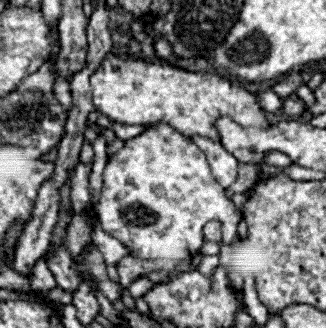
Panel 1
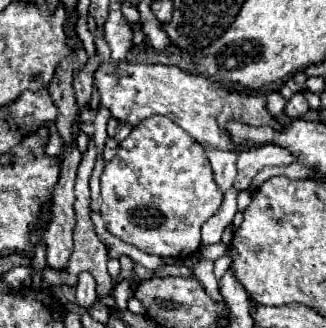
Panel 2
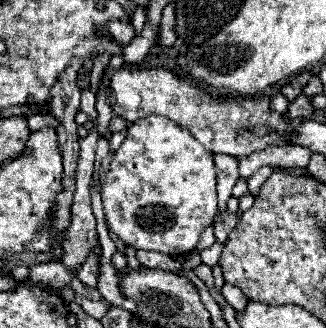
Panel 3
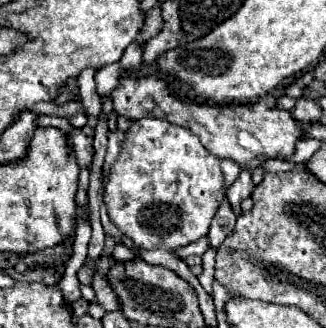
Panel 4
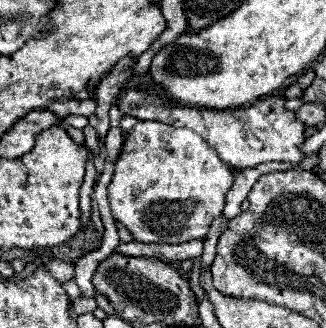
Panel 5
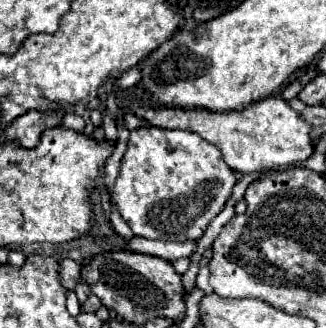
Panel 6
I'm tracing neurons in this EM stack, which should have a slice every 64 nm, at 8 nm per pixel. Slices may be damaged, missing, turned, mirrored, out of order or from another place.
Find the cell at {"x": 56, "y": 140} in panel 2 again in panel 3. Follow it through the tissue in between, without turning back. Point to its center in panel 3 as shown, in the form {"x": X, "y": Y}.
{"x": 36, "y": 122}

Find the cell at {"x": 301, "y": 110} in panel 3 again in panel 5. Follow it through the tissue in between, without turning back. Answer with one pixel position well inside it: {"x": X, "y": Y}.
{"x": 314, "y": 115}

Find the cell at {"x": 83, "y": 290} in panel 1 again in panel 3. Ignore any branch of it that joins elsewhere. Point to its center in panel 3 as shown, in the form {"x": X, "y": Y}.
{"x": 87, "y": 273}

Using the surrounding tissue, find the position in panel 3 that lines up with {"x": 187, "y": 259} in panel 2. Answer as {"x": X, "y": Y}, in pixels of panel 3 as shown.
{"x": 187, "y": 259}

